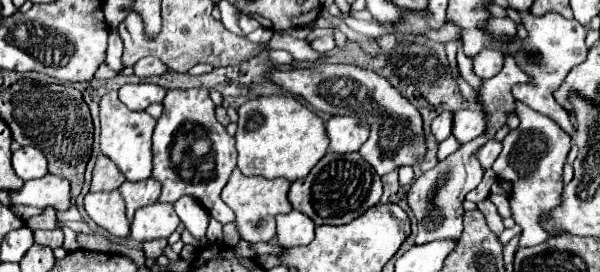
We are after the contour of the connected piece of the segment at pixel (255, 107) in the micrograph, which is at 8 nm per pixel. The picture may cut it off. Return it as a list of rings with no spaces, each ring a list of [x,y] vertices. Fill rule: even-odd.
[[[260,96],[238,108],[238,168],[244,176],[288,178],[290,182],[308,174],[328,150],[326,126],[318,114],[290,96]]]

